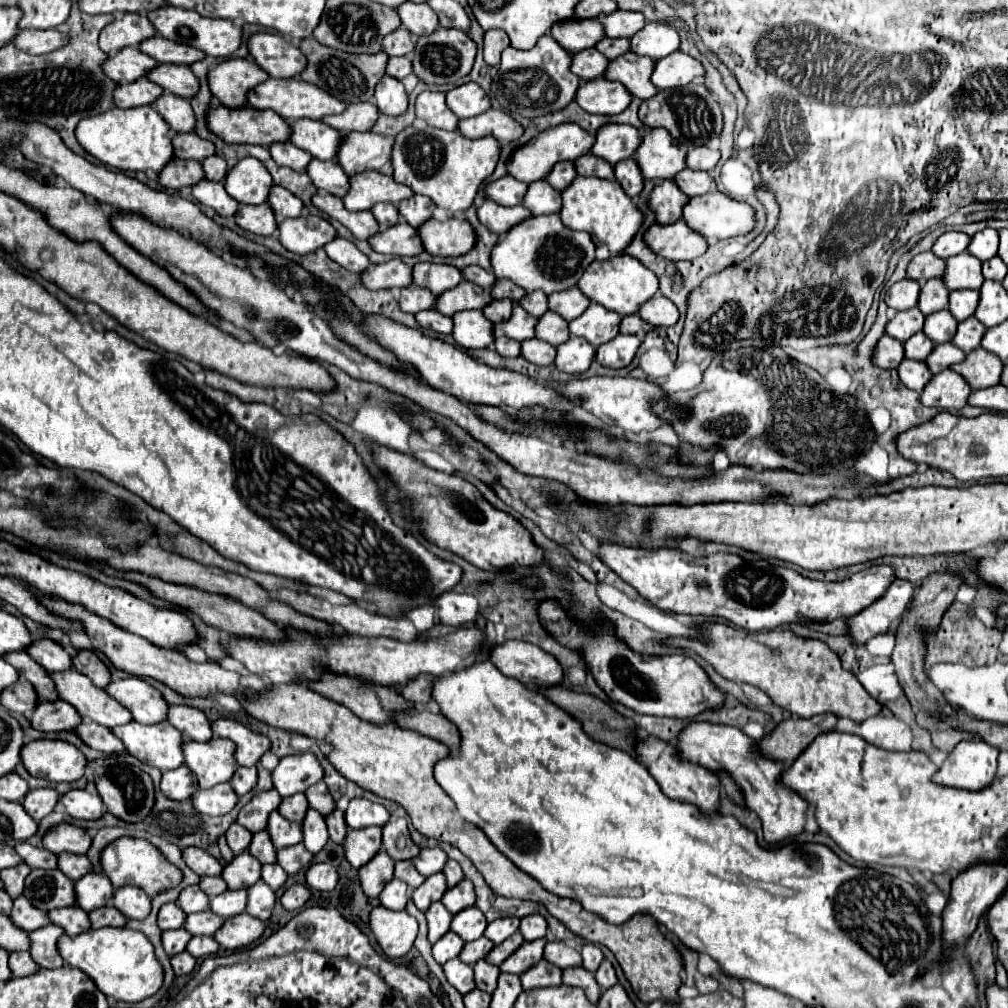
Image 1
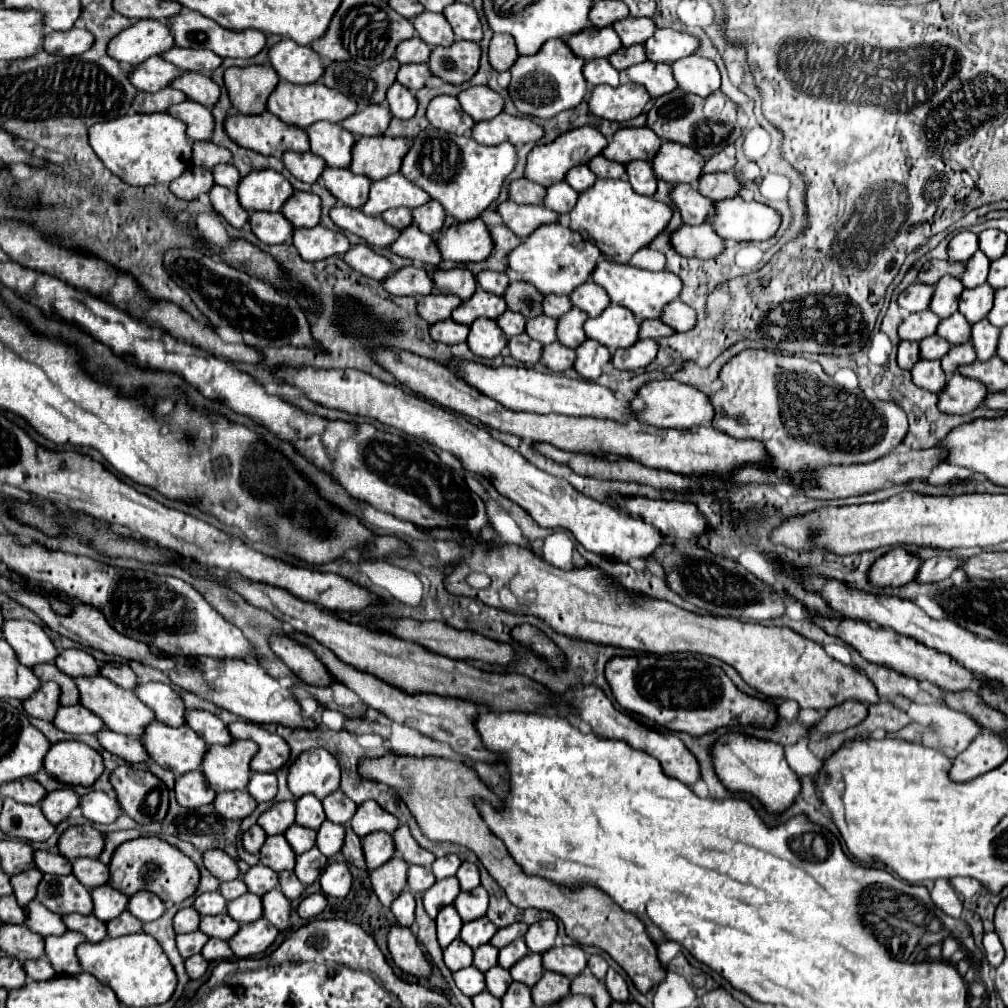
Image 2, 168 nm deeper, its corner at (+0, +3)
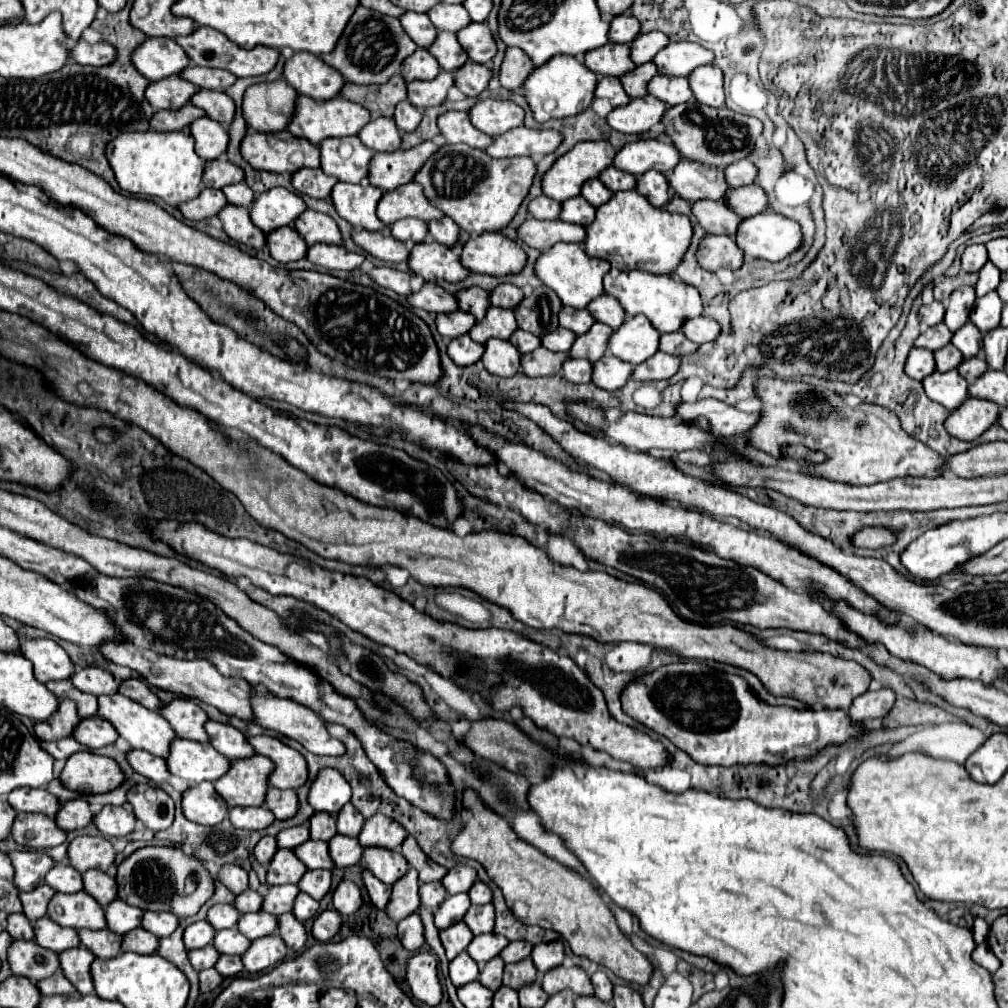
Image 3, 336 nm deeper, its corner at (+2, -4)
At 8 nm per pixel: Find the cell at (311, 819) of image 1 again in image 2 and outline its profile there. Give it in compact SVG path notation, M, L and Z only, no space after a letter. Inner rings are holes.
M324 820L324 824L318 828L316 834L318 834L316 836L316 848L324 856L334 856L340 852L340 844L344 842L344 826Z

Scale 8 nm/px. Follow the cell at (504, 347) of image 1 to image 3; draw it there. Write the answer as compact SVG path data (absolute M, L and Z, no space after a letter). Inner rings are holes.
M538 347L538 351L532 351L530 355L522 355L522 371L528 377L560 375L566 359L568 353L548 353L544 347Z

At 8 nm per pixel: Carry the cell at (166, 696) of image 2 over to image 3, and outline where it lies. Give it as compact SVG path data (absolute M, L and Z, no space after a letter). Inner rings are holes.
M174 699L170 703L164 703L160 713L164 715L164 719L168 719L174 731L178 731L178 737L208 743L204 725L210 721L210 717L192 699Z

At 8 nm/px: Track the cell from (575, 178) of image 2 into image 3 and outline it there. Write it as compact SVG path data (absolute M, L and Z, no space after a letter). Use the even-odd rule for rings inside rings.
M592 179L592 181L586 181L584 187L582 187L582 197L586 197L586 201L594 207L600 207L604 203L610 201L612 197L612 191L598 179Z

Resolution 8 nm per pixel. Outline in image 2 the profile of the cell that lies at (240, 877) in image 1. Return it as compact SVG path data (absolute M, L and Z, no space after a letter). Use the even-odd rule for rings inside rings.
M254 864L242 874L242 880L248 886L248 892L262 896L278 884L278 874L266 868L264 864Z

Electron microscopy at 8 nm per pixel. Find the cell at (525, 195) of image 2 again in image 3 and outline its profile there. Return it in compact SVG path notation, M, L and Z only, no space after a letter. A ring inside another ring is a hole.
M542 195L542 197L536 197L530 205L530 215L536 217L536 219L548 219L548 221L554 221L554 219L560 219L560 209L562 209L562 203Z

